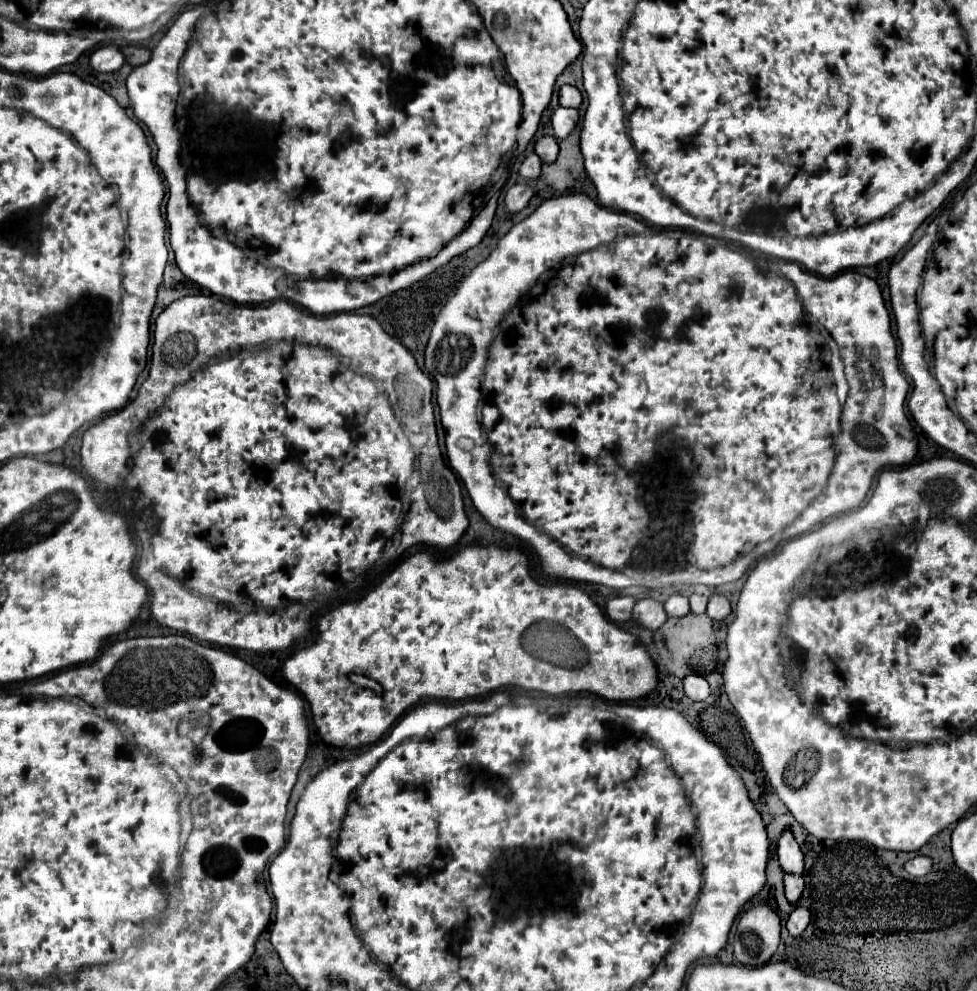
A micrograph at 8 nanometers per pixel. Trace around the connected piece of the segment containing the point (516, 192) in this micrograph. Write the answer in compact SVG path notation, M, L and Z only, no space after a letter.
M518 183L518 185L510 187L508 193L506 193L506 199L504 199L506 209L510 213L518 213L528 205L530 197L532 197L532 189L528 185L524 185L524 183Z

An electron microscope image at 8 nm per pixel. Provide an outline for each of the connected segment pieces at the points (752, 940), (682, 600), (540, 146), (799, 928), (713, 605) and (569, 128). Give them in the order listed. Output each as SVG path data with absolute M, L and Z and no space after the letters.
M752 905L736 925L734 957L748 967L760 967L776 953L780 917L768 905Z
M672 595L672 597L664 603L664 609L666 609L668 617L684 617L684 615L690 613L688 597L684 597L684 595Z
M542 137L536 141L536 155L544 163L552 163L558 157L558 141L554 137Z
M796 905L794 911L790 913L790 919L786 923L786 929L788 929L788 933L792 937L800 937L804 933L804 929L808 927L808 923L810 923L810 911L806 907Z
M712 595L710 601L708 601L708 617L714 619L714 621L722 621L726 619L732 609L730 609L730 601L724 597L724 595Z
M558 107L558 109L554 111L554 117L552 117L552 127L554 127L556 137L558 137L558 139L566 139L566 137L574 131L578 119L580 119L578 109Z

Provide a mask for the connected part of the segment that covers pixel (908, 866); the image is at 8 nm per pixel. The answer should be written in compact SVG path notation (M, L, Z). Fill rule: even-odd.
M916 855L914 859L904 863L904 869L912 875L912 877L924 877L932 871L932 859L924 857L924 855Z

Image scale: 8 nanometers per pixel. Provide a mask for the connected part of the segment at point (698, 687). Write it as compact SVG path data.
M692 673L692 675L686 675L682 681L684 681L684 693L692 701L704 701L710 695L710 685L704 677Z

